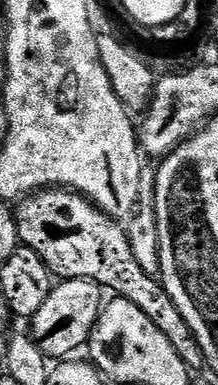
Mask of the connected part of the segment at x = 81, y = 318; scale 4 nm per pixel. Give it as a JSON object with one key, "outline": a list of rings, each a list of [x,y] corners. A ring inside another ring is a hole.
{"outline":[[[60,280],[53,287],[50,298],[38,310],[38,314],[30,317],[30,331],[35,336],[42,354],[49,361],[60,362],[87,345],[93,328],[104,305],[103,289],[90,280]]]}

